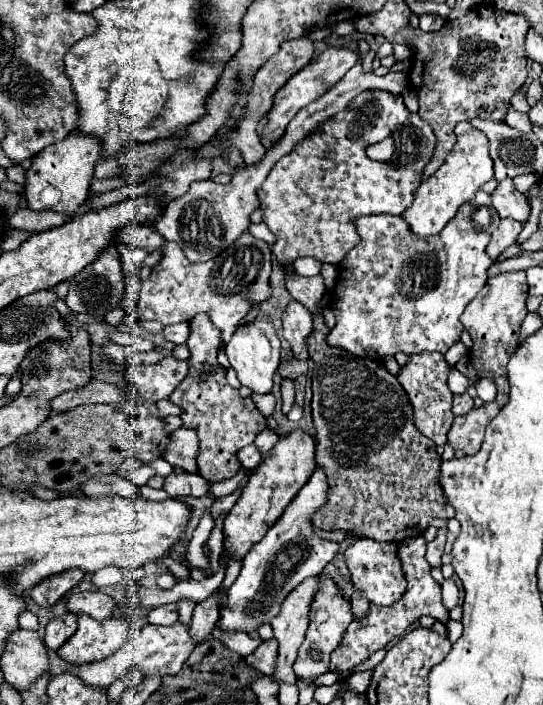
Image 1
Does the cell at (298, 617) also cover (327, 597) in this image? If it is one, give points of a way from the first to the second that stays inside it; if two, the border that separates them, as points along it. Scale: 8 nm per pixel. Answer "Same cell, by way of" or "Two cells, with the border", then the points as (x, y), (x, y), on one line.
Two cells, with the border (297, 678), (293, 666), (297, 659), (298, 649), (302, 645), (308, 630), (310, 605), (318, 590), (317, 577)

